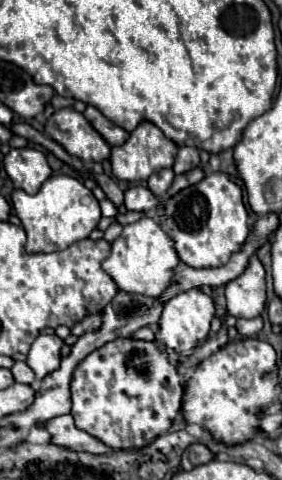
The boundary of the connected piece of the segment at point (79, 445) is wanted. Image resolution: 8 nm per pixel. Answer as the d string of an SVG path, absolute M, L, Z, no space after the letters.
M71 414L57 416L57 418L49 420L45 424L45 430L51 436L49 444L53 444L53 446L61 446L61 448L67 448L67 450L73 450L73 452L89 452L89 454L109 452L109 448L103 446L99 440L95 440L89 434L77 430L73 426L73 416Z

